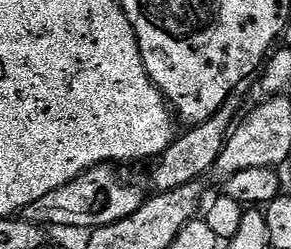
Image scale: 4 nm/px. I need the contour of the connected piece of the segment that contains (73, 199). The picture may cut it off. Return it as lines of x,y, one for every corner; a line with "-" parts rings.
100,163
99,166
90,167
86,173
77,176
69,185
65,185
61,189
53,189
53,193
45,193
45,197
41,197
41,201
33,201
33,205
29,205
21,213
21,218
44,229
52,229
51,227
87,227
86,229
94,229
105,225
113,225
117,221
125,221
125,217
129,217
133,213
137,213
137,209
141,209
144,198
145,192
143,192
142,185
134,183
123,172
123,169
109,163

